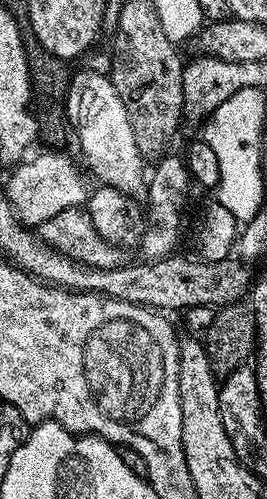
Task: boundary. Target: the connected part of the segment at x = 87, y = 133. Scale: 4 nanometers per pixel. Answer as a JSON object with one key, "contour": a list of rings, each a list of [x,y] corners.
{"contour":[[[84,70],[76,73],[68,88],[64,110],[67,119],[78,128],[78,140],[86,162],[105,187],[122,190],[137,197],[146,188],[146,168],[142,162],[141,145],[134,139],[126,106],[122,103],[109,75]]]}

